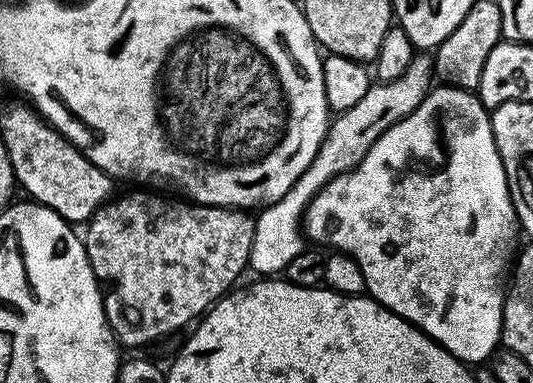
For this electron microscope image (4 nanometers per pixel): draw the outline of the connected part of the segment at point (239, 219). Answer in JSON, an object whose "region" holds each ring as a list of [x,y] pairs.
{"region":[[[141,190],[116,198],[95,211],[87,223],[89,231],[84,231],[83,241],[91,268],[103,291],[105,315],[113,335],[122,347],[145,346],[183,329],[185,325],[188,327],[238,285],[237,277],[246,273],[249,264],[255,218],[241,208],[203,206],[189,200],[176,202],[173,198],[144,194]]]}

